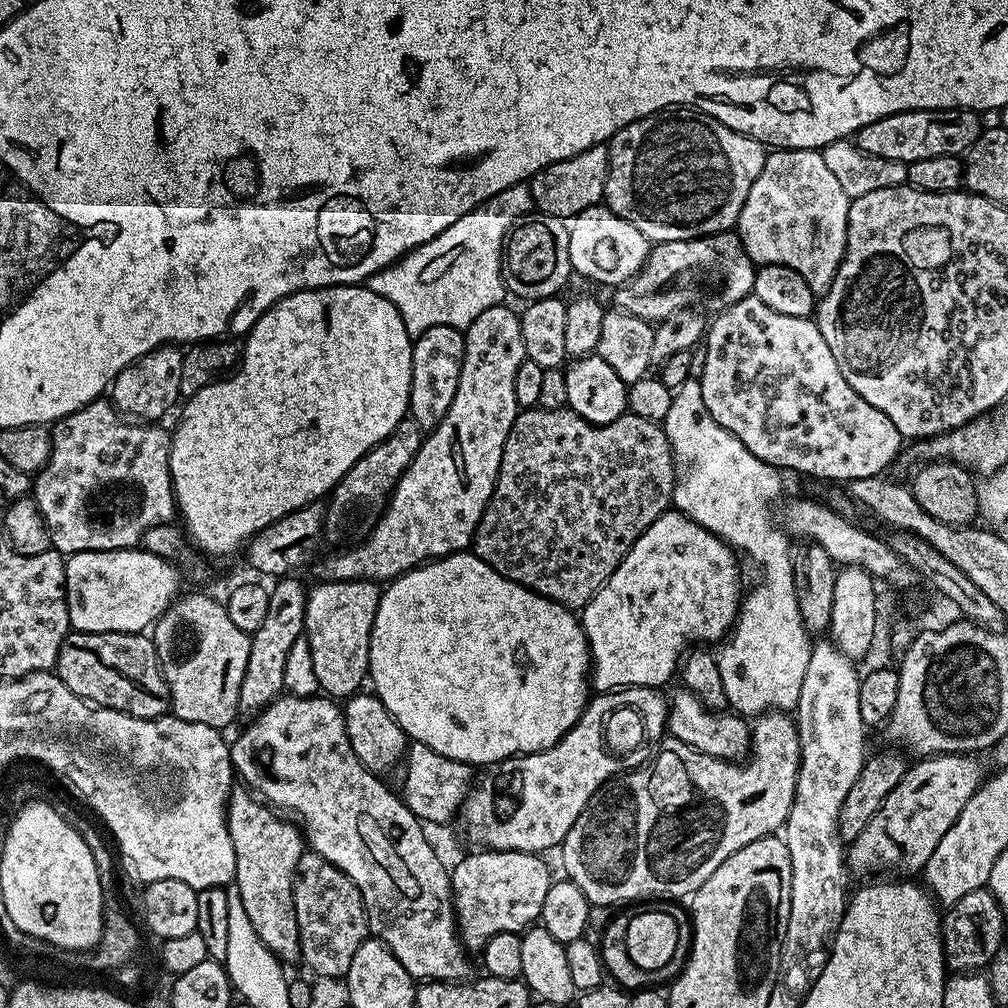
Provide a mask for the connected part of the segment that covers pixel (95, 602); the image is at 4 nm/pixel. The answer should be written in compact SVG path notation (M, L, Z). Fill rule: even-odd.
M136 548L74 552L65 559L64 569L68 623L73 632L144 632L181 591L179 571L169 561Z

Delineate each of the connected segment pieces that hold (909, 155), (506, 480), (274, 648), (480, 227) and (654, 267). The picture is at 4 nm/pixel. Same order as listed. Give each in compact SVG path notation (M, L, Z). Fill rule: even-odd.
M919 108L913 112L890 114L870 122L860 129L854 143L866 150L866 154L878 154L878 158L894 158L910 165L922 158L960 156L980 137L980 117L971 108Z
M565 406L562 408L526 408L516 413L516 420L510 426L510 434L504 443L502 450L502 462L498 470L496 485L492 491L492 500L486 506L482 518L476 527L476 533L472 535L471 551L482 562L486 562L498 574L518 582L523 588L536 592L540 596L550 598L562 606L573 610L583 610L594 598L594 594L608 581L610 574L626 558L626 554L638 542L638 538L650 525L652 525L662 513L669 511L672 504L672 492L676 489L676 477L678 465L672 454L672 447L663 427L657 421L647 420L646 417L638 417L633 414L619 416L609 424L591 424L586 422L577 412Z
M280 578L271 585L268 597L270 606L266 609L266 618L262 626L251 633L250 658L246 662L246 674L242 674L242 690L240 691L240 712L255 714L266 707L269 702L284 692L286 678L286 654L290 654L290 646L301 639L304 630L304 602L306 588L296 578Z
M527 183L510 186L485 204L462 214L454 226L446 226L430 242L371 276L366 287L396 307L408 335L413 338L434 326L467 330L482 310L490 310L490 306L505 299L504 276L500 272L504 242L512 225L533 208L532 189Z
M735 231L715 232L712 236L699 236L693 240L671 240L670 242L656 242L651 245L646 262L640 267L640 273L632 276L625 284L615 289L615 307L623 312L634 314L638 318L649 322L659 322L670 318L683 308L707 310L715 314L728 308L746 296L752 295L757 265L746 254L739 236Z

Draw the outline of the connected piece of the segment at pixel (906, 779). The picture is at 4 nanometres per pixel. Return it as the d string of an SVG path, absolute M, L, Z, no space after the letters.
M946 752L943 754L937 754L934 756L929 756L927 758L917 759L915 763L909 767L908 771L905 772L902 782L898 782L898 786L894 786L894 790L890 790L890 794L886 794L886 802L882 802L882 806L878 810L878 814L874 814L874 818L870 818L870 822L866 822L866 830L862 830L862 834L858 834L858 838L854 838L846 848L846 867L853 877L864 876L860 878L868 878L871 872L880 872L876 874L895 874L900 878L908 878L911 872L916 872L916 874L923 873L924 867L928 863L930 856L933 854L934 850L938 847L938 842L945 837L946 832L950 826L954 826L955 819L962 813L963 806L966 805L971 798L971 796L976 792L977 788L981 785L982 781L985 779L986 772L980 769L980 764L975 755L965 754L963 752Z

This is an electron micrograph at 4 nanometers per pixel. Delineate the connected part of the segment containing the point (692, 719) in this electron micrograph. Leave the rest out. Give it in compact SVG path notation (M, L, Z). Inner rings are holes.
M680 686L677 689L668 700L667 731L673 736L671 739L719 760L743 761L754 744L749 721L731 710L712 712L689 688Z

